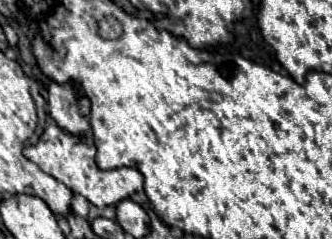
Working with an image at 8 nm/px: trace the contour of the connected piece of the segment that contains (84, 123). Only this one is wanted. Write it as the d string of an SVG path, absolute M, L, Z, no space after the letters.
M51 83L49 85L49 115L51 119L69 135L85 137L91 127L89 127L89 101L87 99L77 99L73 89L69 85L59 85Z

